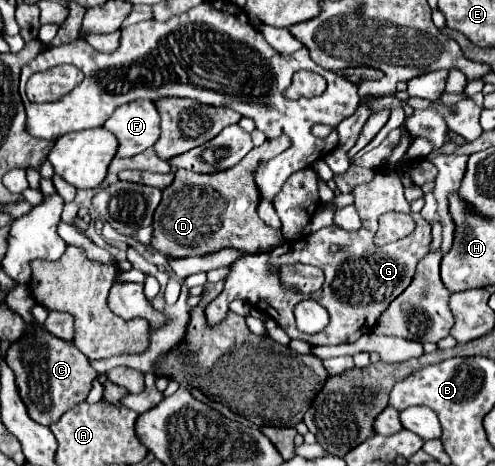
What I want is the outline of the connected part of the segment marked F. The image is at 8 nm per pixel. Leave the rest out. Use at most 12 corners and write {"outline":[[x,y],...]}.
{"outline":[[150,100],[122,104],[104,124],[118,158],[150,148],[160,116]]}

